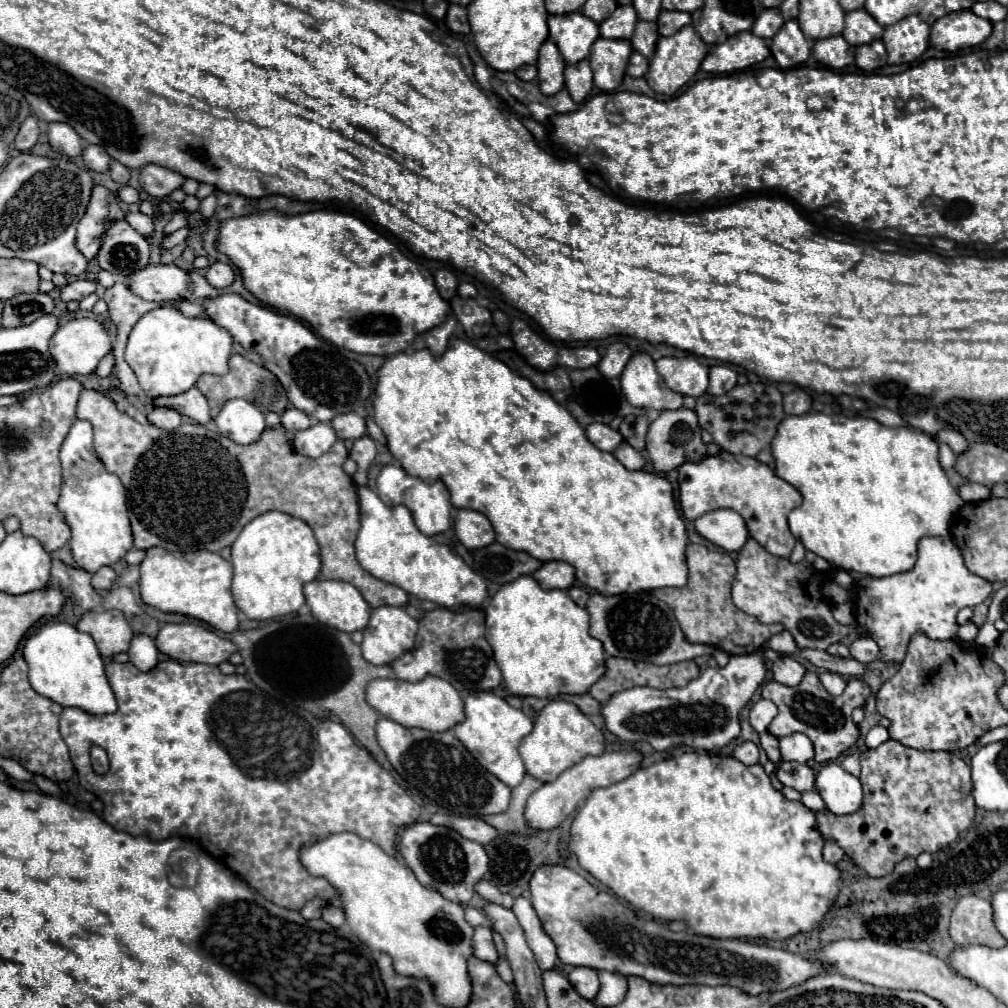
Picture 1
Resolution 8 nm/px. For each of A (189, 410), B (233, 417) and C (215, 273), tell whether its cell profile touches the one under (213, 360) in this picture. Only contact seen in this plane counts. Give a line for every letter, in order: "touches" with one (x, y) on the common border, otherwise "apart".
A: touches (174, 395)
B: apart
C: apart

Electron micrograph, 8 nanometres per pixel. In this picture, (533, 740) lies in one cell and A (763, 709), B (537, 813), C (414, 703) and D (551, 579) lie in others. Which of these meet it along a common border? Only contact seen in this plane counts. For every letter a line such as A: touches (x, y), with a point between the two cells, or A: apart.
A: apart
B: touches (573, 765)
C: apart
D: apart

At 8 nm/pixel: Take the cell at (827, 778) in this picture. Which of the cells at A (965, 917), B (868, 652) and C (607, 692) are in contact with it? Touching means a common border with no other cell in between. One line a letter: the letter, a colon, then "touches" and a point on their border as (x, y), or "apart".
A: apart
B: apart
C: apart

